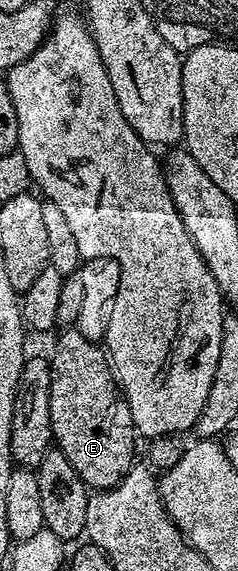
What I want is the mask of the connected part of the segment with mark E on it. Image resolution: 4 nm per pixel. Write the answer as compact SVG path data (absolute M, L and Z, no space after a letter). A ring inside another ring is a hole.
M64 328L59 331L60 339L56 342L56 347L50 353L50 361L52 363L52 375L50 376L50 424L52 425L52 441L55 449L62 452L62 456L66 456L66 460L70 460L70 464L74 464L74 472L78 472L78 476L84 481L85 486L91 488L93 491L99 492L108 490L111 486L117 486L126 476L126 472L132 469L136 458L136 441L138 435L136 433L136 425L130 416L130 408L128 401L124 399L124 395L120 392L120 387L116 380L116 375L112 372L111 361L103 349L100 350L77 328Z

